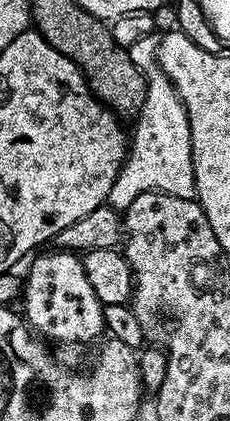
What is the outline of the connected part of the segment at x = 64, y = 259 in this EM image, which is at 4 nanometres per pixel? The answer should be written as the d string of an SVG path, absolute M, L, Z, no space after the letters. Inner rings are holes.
M52 249L44 250L44 255L36 254L30 260L31 276L25 279L25 286L21 291L22 314L25 316L28 327L36 336L55 343L91 343L99 334L104 334L104 306L97 297L97 293L83 264L82 258L71 250Z

